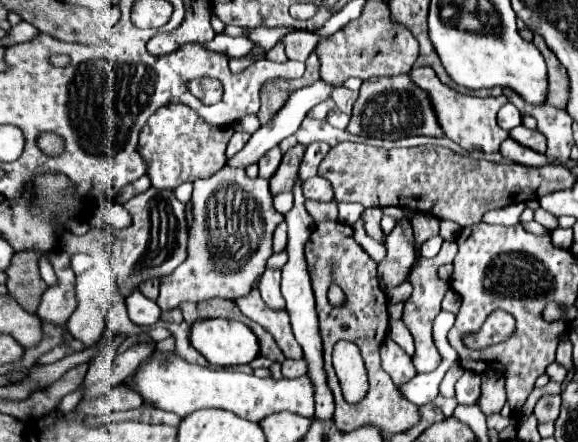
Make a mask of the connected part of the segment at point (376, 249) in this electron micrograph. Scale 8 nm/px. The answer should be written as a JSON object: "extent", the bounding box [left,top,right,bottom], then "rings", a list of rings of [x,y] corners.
{"extent":[352,218,386,262],"rings":[[[362,218],[358,220],[358,222],[354,222],[352,224],[352,228],[354,228],[354,240],[370,254],[370,258],[374,258],[376,262],[382,262],[382,258],[384,258],[384,250],[386,250],[386,246],[384,244],[380,244],[380,242],[376,242],[376,240],[372,240],[366,232],[364,232],[364,226],[362,226]]]}

